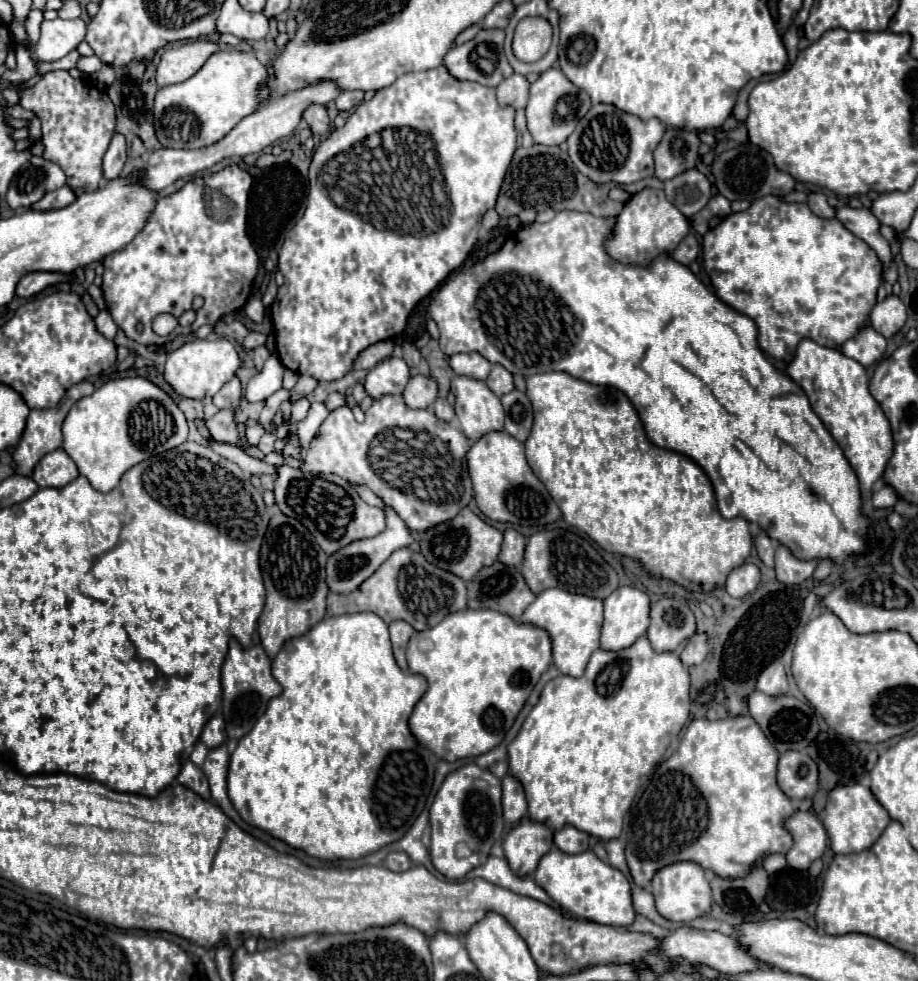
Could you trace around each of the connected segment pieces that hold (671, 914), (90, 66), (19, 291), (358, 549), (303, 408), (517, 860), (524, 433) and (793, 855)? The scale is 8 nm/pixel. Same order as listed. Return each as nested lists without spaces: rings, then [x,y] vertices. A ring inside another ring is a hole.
[[[677,861],[673,865],[665,865],[665,869],[659,869],[651,881],[651,893],[655,895],[657,911],[669,921],[691,921],[701,917],[711,911],[713,903],[705,871],[693,861]]]
[[[91,55],[91,57],[79,57],[79,61],[77,61],[77,69],[79,71],[83,71],[83,73],[87,73],[87,75],[93,75],[95,71],[99,71],[101,69],[101,59],[97,57],[97,55]]]
[[[33,271],[21,277],[21,281],[17,283],[15,295],[19,297],[33,297],[37,293],[41,293],[45,287],[55,285],[59,281],[67,281],[67,277],[63,273],[43,273],[43,271]]]
[[[385,507],[386,510],[386,527],[377,535],[377,537],[369,537],[369,539],[361,539],[361,541],[353,541],[349,543],[345,549],[339,549],[337,553],[329,555],[327,557],[327,565],[325,565],[325,571],[327,571],[327,585],[329,585],[329,591],[337,593],[337,595],[349,595],[353,593],[353,589],[357,589],[367,577],[371,577],[379,565],[397,549],[401,547],[407,547],[413,543],[413,535],[409,533],[407,525],[401,521],[399,515],[391,509],[391,507]]]
[[[303,398],[299,401],[296,401],[292,404],[292,417],[295,421],[300,421],[300,419],[304,419],[307,415],[307,411],[310,408],[311,403],[306,399]]]
[[[523,817],[513,825],[505,839],[503,851],[517,875],[527,875],[537,867],[537,861],[553,847],[553,831],[547,825]]]
[[[513,389],[511,393],[501,397],[501,403],[505,407],[505,431],[517,441],[525,441],[533,425],[533,411],[529,397]]]
[[[795,811],[783,825],[793,837],[793,847],[787,853],[787,863],[793,869],[805,871],[811,865],[811,861],[819,859],[825,851],[825,827],[809,811]]]

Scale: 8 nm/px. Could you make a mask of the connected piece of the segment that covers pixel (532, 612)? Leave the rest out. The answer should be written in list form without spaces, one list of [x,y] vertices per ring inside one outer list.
[[[545,589],[537,599],[525,609],[519,619],[521,623],[537,625],[549,631],[553,639],[553,663],[555,667],[569,677],[581,677],[591,653],[599,647],[601,623],[603,623],[603,601],[595,597],[585,597],[569,593],[563,589]]]

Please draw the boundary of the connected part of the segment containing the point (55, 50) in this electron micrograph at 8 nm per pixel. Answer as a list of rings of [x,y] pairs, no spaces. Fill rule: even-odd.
[[[81,17],[67,21],[65,19],[43,21],[41,39],[33,49],[37,61],[57,61],[65,57],[85,39],[85,29],[87,23]]]

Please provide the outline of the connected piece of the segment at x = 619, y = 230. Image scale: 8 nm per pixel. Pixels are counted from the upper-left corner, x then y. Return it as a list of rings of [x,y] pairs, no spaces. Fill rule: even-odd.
[[[643,189],[635,193],[623,207],[613,229],[613,237],[607,239],[607,253],[623,263],[649,263],[661,253],[671,253],[679,241],[689,233],[689,221],[679,209],[667,201],[661,189]]]

